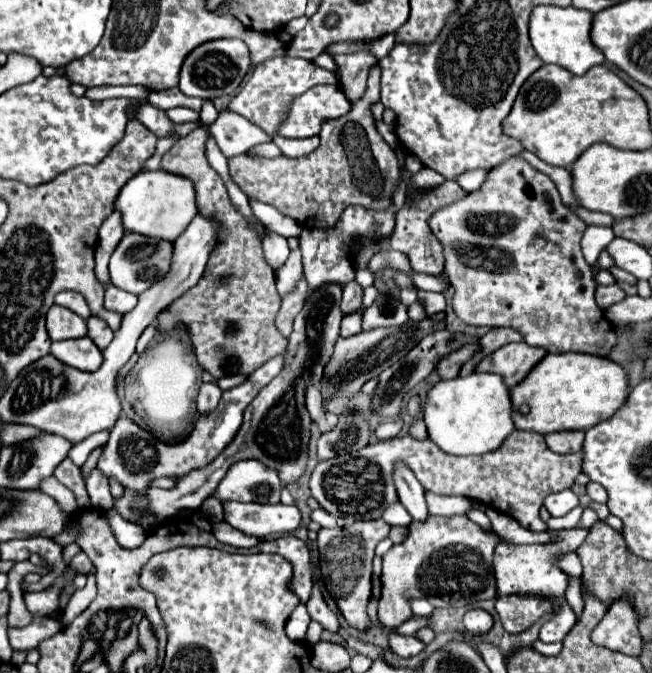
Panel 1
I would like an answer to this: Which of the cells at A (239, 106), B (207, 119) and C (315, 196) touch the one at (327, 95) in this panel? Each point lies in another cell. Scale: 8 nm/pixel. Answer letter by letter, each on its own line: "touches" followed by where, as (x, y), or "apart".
A: touches (298, 95)
B: apart
C: touches (333, 118)

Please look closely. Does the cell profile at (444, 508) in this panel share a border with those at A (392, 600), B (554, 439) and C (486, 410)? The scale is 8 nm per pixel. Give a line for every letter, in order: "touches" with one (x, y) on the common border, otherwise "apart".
A: touches (447, 516)
B: apart
C: apart

